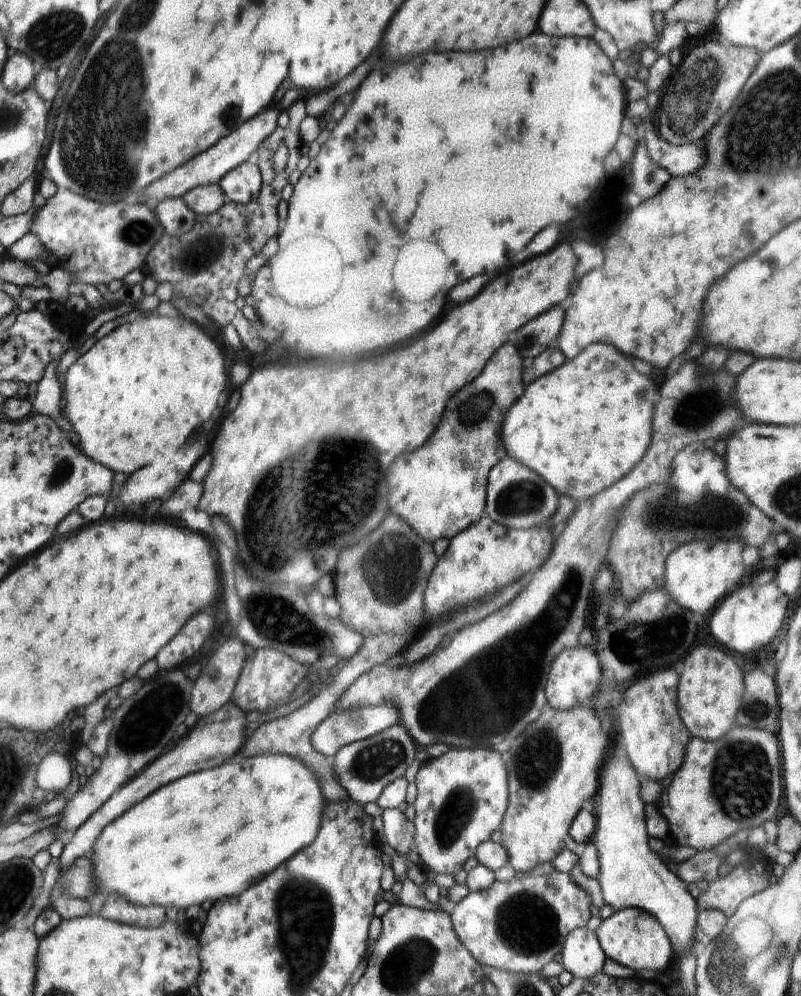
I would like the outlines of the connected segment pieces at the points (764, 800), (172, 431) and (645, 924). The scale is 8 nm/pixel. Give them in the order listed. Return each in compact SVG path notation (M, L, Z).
M735 724L716 742L691 737L680 768L663 790L659 811L669 824L671 840L676 846L690 846L697 852L710 851L739 830L753 829L772 820L782 798L783 776L780 774L780 748L776 733Z
M156 313L143 314L139 320L134 320L127 324L118 325L109 335L97 340L94 346L85 354L80 355L74 364L71 364L64 375L64 409L63 416L68 418L72 428L80 438L81 451L89 456L92 460L100 462L111 468L112 472L124 472L124 474L132 474L142 466L152 464L152 460L158 456L158 452L162 452L162 448L166 448L166 444L178 444L182 446L186 440L190 440L192 432L196 432L194 428L200 428L206 420L212 418L214 410L218 408L218 398L224 390L226 380L226 368L224 367L224 356L221 350L212 339L206 335L198 326L186 316L179 315L176 318L162 316Z
M638 908L615 911L612 916L601 920L595 933L608 958L615 960L618 964L629 966L636 972L646 968L646 970L656 970L668 975L669 969L674 964L674 948L662 925L648 911Z

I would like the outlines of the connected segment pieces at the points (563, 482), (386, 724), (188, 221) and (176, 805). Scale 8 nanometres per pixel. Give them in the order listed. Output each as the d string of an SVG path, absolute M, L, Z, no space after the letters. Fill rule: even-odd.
M590 344L588 348L584 348L582 352L578 352L572 360L565 361L565 363L556 368L556 370L544 376L539 376L536 380L533 380L530 384L525 386L524 394L512 404L502 424L502 438L507 456L527 466L530 470L535 471L535 473L541 476L546 481L546 484L550 484L560 496L569 496L576 502L591 499L599 492L616 484L616 481L624 478L624 476L642 460L644 454L646 454L646 450L648 450L648 446L650 446L652 440L652 412L654 412L654 402L656 402L656 400L660 400L658 388L656 388L646 376L638 374L638 372L634 370L632 362L630 362L624 354L620 354L616 348L612 348L612 346L608 346L608 344Z
M390 704L363 709L350 708L350 710L342 710L342 712L334 709L318 724L316 730L312 732L310 742L312 743L312 748L314 748L318 754L322 754L322 756L326 756L326 758L332 758L343 746L371 737L397 723L398 712L396 712L396 708L390 706Z
M182 197L164 198L153 206L152 212L170 236L182 236L194 226L196 214Z
M240 753L232 756L232 760L228 760L226 764L212 768L212 770L204 770L204 772L196 772L190 776L183 776L180 780L160 787L156 792L147 796L140 803L136 803L134 807L119 816L102 832L99 839L96 840L95 848L92 848L90 860L94 864L94 876L96 876L96 895L92 903L88 904L89 910L92 909L99 900L110 896L110 894L118 894L124 900L128 900L130 904L136 906L162 906L162 908L188 908L192 904L200 904L204 900L220 900L224 896L238 896L240 892L244 892L248 886L256 884L258 880L262 880L264 874L270 874L272 870L276 870L280 864L284 864L290 856L294 856L296 852L300 852L302 848L306 848L318 834L320 822L322 822L322 810L326 799L322 796L320 790L320 782L316 778L316 774L298 758L288 756L287 754L266 753L254 758L246 758Z

